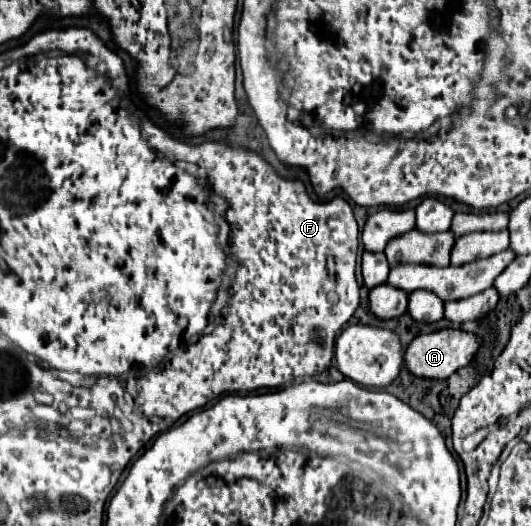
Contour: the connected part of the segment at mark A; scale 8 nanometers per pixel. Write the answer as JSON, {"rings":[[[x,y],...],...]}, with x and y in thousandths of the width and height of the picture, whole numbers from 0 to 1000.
{"rings":[[[836,624],[836,627],[814,631],[814,635],[783,639],[761,669],[761,684],[765,684],[761,692],[780,715],[832,722],[832,719],[844,719],[847,711],[855,711],[859,703],[874,700],[893,681],[893,673],[900,669],[904,658],[908,658],[904,639],[896,639],[889,631],[874,631],[866,624]]]}

